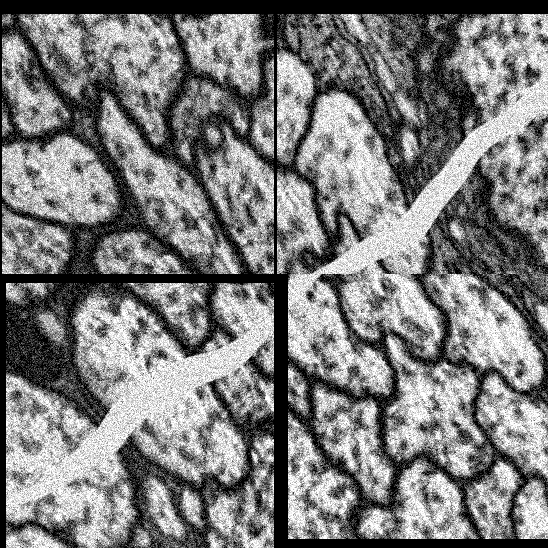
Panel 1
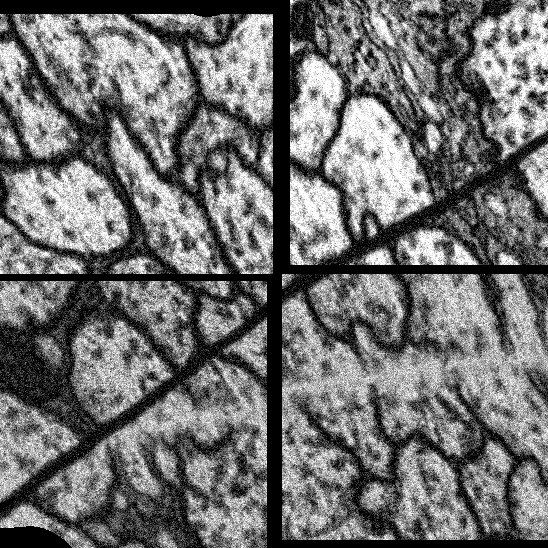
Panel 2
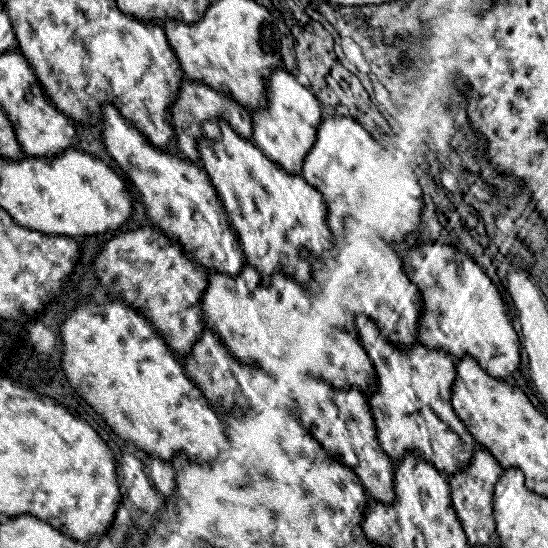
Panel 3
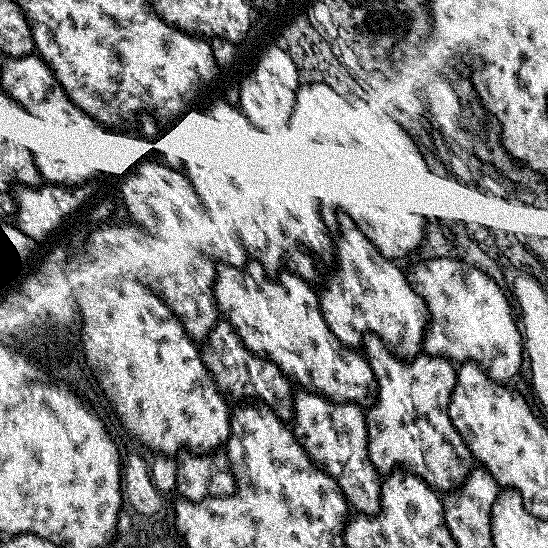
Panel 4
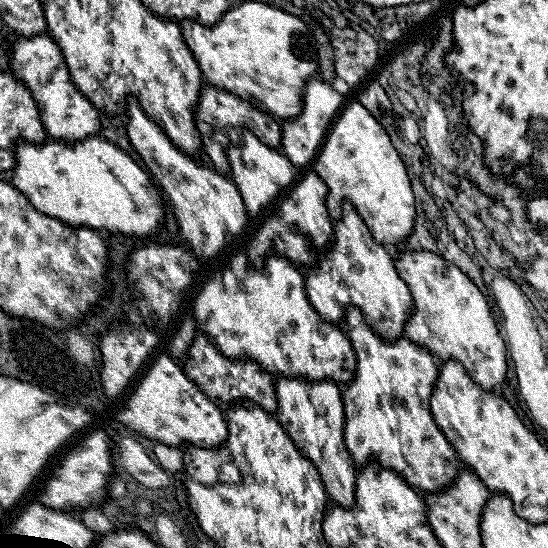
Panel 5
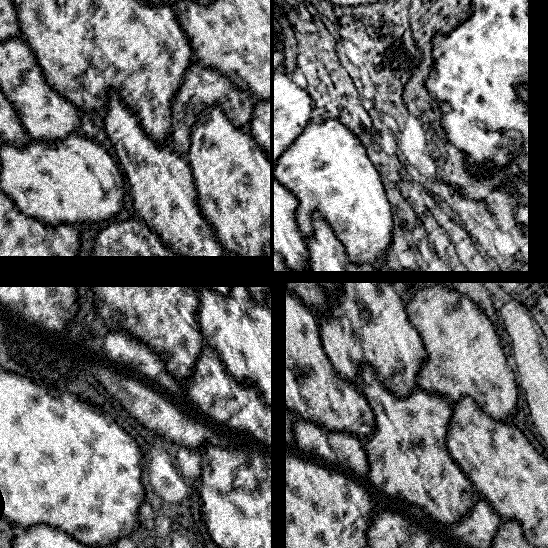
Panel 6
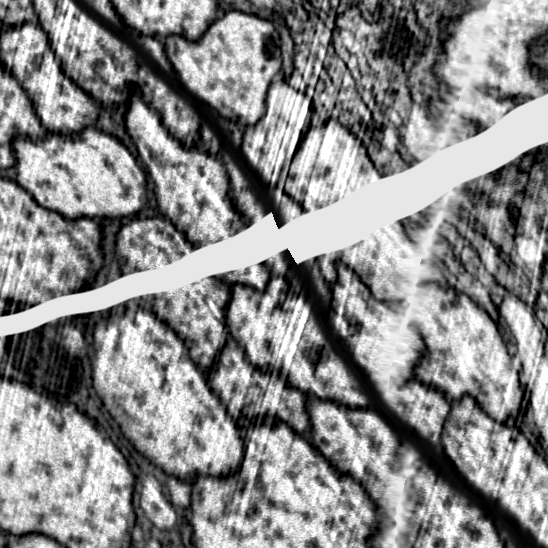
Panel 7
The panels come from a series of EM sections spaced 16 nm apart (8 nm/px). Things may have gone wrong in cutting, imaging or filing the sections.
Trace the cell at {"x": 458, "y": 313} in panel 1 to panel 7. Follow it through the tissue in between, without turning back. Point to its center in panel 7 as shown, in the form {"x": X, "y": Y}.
{"x": 468, "y": 356}

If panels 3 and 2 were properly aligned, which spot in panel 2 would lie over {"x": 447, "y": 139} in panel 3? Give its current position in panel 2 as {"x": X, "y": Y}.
{"x": 461, "y": 145}

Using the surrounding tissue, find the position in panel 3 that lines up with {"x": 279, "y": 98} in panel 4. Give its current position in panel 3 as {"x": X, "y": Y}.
{"x": 298, "y": 135}

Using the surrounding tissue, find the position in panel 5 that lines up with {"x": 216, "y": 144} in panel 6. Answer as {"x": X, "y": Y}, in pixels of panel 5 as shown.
{"x": 258, "y": 167}

